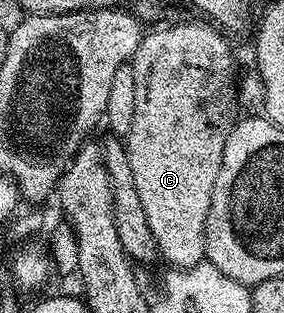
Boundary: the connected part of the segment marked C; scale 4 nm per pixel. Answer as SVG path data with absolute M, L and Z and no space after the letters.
M206 21L199 22L178 23L149 35L147 32L130 60L134 82L138 85L134 93L134 125L130 125L130 133L126 136L130 173L134 173L134 185L146 213L146 225L150 225L150 233L154 233L160 259L176 269L196 267L205 262L206 217L210 213L218 169L224 160L226 141L242 115L236 59L227 43L229 40L225 32Z

